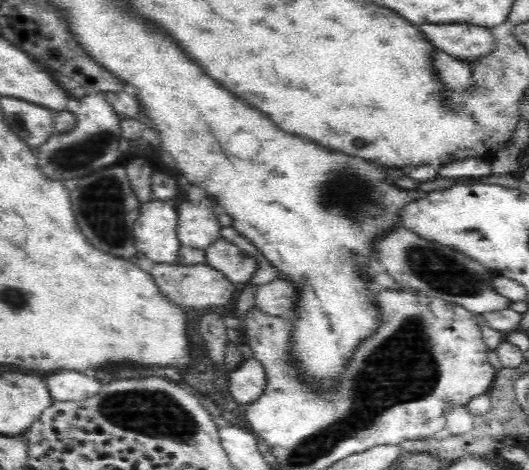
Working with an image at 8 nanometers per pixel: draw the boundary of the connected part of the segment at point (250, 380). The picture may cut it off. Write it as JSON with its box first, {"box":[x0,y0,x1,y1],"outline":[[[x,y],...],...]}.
{"box":[228,359,269,405],"outline":[[[245,359],[229,373],[228,389],[240,405],[252,405],[264,395],[269,385],[265,367],[256,359]]]}

